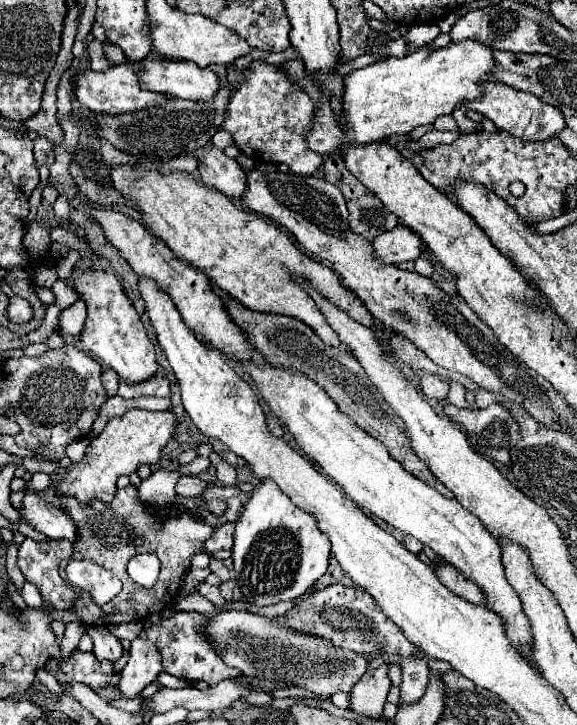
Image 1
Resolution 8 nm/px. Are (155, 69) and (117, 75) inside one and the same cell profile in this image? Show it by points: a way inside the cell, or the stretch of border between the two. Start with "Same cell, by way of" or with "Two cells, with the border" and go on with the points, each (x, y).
Two cells, with the border (141, 62), (143, 66), (143, 69), (139, 71), (141, 87), (150, 90), (150, 92), (170, 95), (172, 98)

